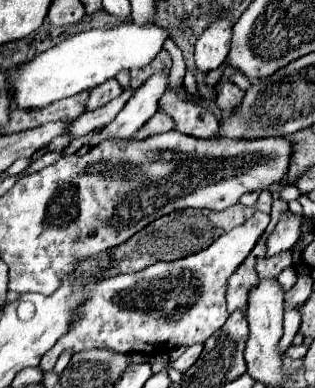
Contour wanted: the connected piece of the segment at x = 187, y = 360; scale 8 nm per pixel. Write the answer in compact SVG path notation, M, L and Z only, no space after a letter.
M192 344L192 346L186 348L186 352L184 352L180 358L176 358L176 360L172 362L172 366L174 366L176 370L180 370L180 372L186 372L186 370L198 360L200 352L202 352L202 344Z

